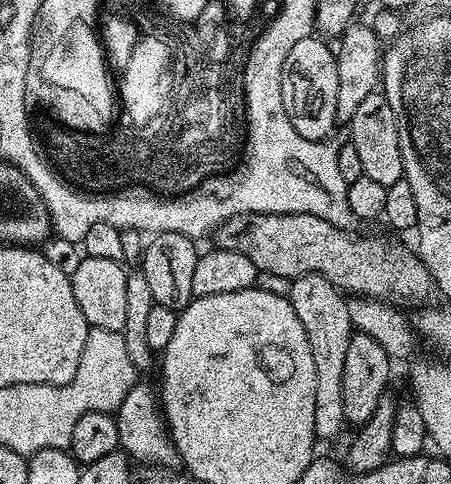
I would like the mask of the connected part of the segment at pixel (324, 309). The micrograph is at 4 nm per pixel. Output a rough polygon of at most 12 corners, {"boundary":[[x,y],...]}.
{"boundary":[[326,276],[292,279],[287,299],[314,356],[314,428],[346,426],[348,298]]}

